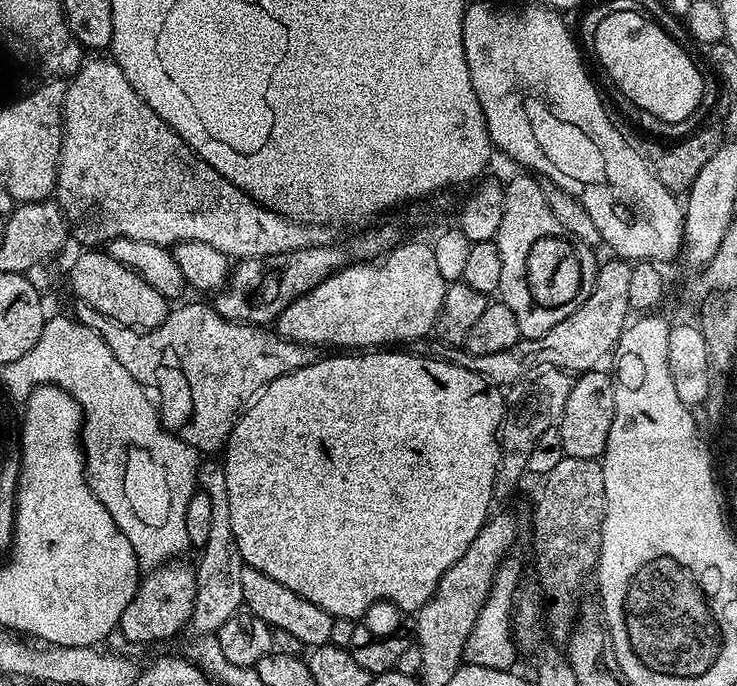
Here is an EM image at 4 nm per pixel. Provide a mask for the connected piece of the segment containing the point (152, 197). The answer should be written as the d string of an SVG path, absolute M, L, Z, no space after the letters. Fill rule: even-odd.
M85 59L76 71L76 75L67 81L64 89L64 123L60 141L60 165L56 171L54 200L65 221L70 225L70 232L74 240L76 236L77 242L84 244L80 246L104 246L107 245L108 241L118 238L134 238L138 242L154 242L165 246L175 246L184 240L186 242L206 242L206 246L210 246L222 255L239 262L259 256L273 256L279 252L293 252L294 250L326 246L333 243L334 236L332 236L331 227L328 224L297 222L287 216L277 216L269 208L263 208L261 204L257 204L251 196L246 195L238 186L234 186L222 174L218 174L218 170L211 168L166 121L158 118L158 114L154 114L154 110L150 110L150 106L138 95L134 86L130 86L130 82L126 82L126 74L122 74L122 70L116 65L115 59L107 59Z

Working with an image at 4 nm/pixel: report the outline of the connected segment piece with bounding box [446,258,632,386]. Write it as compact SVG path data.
M608 258L599 265L596 274L596 284L592 287L590 298L570 314L570 318L562 318L558 326L546 330L542 338L530 338L529 340L521 338L510 350L498 350L498 354L470 354L463 347L452 346L447 349L446 359L452 364L462 366L474 374L478 374L489 384L497 386L511 386L524 379L525 376L545 368L560 368L563 372L569 374L579 374L581 372L590 372L601 367L604 355L611 353L615 349L617 342L620 341L620 335L623 334L626 325L630 320L630 274L632 273L632 264L623 258Z

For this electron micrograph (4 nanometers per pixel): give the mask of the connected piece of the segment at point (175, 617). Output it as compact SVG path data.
M180 563L161 564L141 579L130 606L122 610L118 625L119 635L124 635L132 644L152 644L155 640L168 640L176 635L179 637L184 632L183 628L189 627L194 610L196 573L191 563Z

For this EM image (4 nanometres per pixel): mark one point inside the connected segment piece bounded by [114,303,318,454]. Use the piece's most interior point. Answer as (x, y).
(206, 370)

